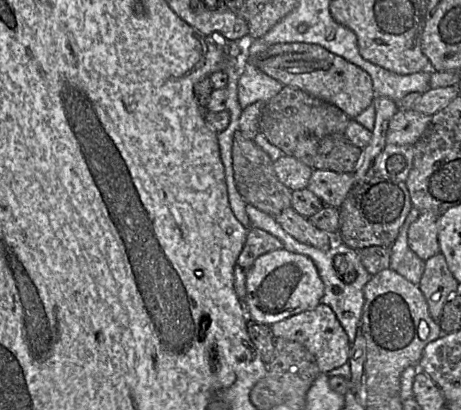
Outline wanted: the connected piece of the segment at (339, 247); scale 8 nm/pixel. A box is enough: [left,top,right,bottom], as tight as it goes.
[246,204,372,343]

